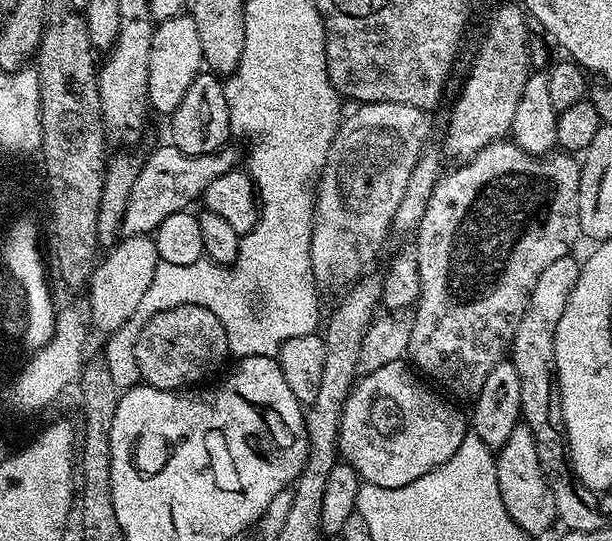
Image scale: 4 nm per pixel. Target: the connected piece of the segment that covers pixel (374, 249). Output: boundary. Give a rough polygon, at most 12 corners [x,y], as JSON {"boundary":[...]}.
{"boundary":[[362,104],[318,177],[320,287],[356,281],[391,234],[428,113]]}

